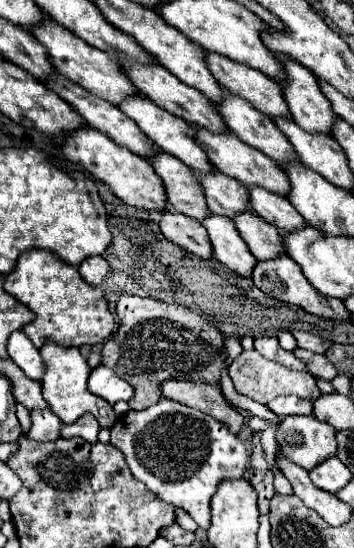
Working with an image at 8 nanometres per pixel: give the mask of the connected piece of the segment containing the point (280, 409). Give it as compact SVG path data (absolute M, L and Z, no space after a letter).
M277 396L267 404L279 418L291 416L291 414L311 414L313 402L299 398L299 396Z

